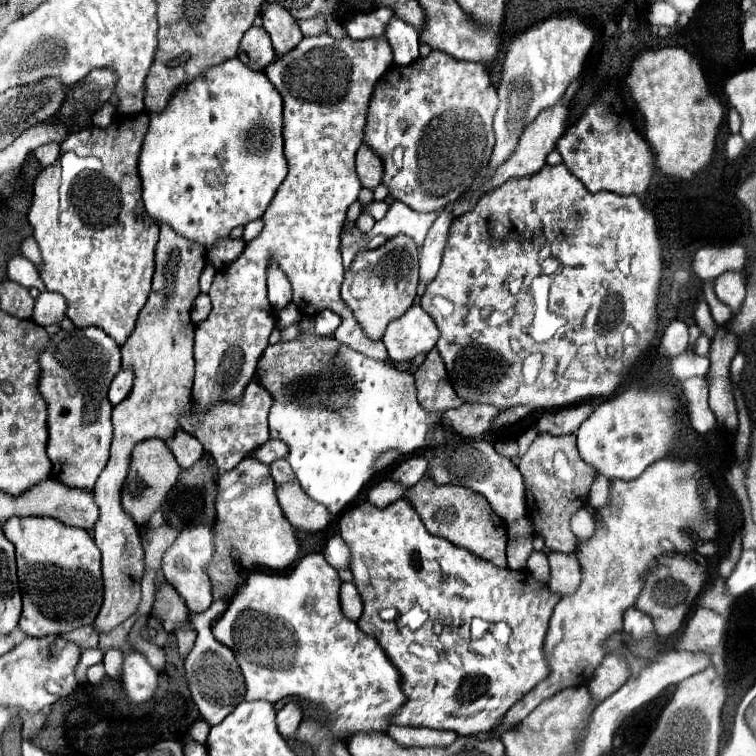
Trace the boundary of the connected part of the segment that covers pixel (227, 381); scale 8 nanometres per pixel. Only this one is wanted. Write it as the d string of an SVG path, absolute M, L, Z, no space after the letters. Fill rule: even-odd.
M329 34L303 38L293 52L285 56L277 56L275 62L265 70L269 82L277 88L283 102L283 142L285 142L285 158L289 164L289 174L277 188L269 208L263 214L265 228L263 232L245 246L241 256L231 262L227 268L219 270L213 278L209 296L213 300L213 310L207 320L197 324L195 328L195 384L193 384L193 400L197 400L197 408L209 408L209 404L217 404L217 400L237 400L245 390L245 384L253 380L255 366L269 344L269 334L276 326L276 315L267 298L267 258L275 258L281 270L287 274L293 291L293 300L301 314L315 316L321 310L333 310L341 316L339 330L334 332L335 339L341 344L349 344L349 348L357 352L365 352L365 356L373 356L375 360L385 360L387 352L381 340L369 340L361 326L353 320L353 312L345 308L345 302L339 296L343 282L343 264L339 252L339 234L347 210L361 190L361 182L355 170L355 152L363 144L363 126L367 116L367 104L375 82L383 76L383 72L391 66L389 58L389 42L385 36L353 40L353 38L331 38Z

